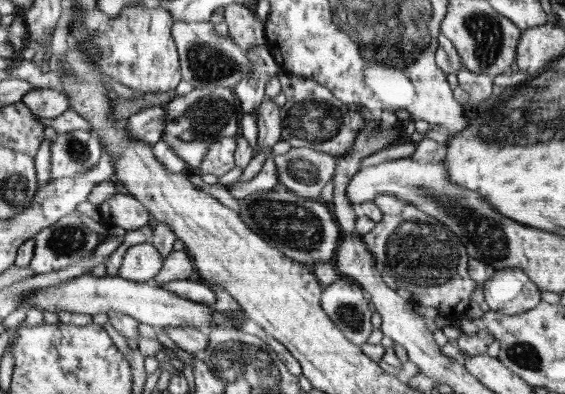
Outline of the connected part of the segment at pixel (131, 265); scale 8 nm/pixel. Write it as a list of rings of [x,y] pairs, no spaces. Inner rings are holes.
[[[151,242],[132,245],[124,254],[117,276],[134,282],[152,282],[160,272],[163,261]]]

